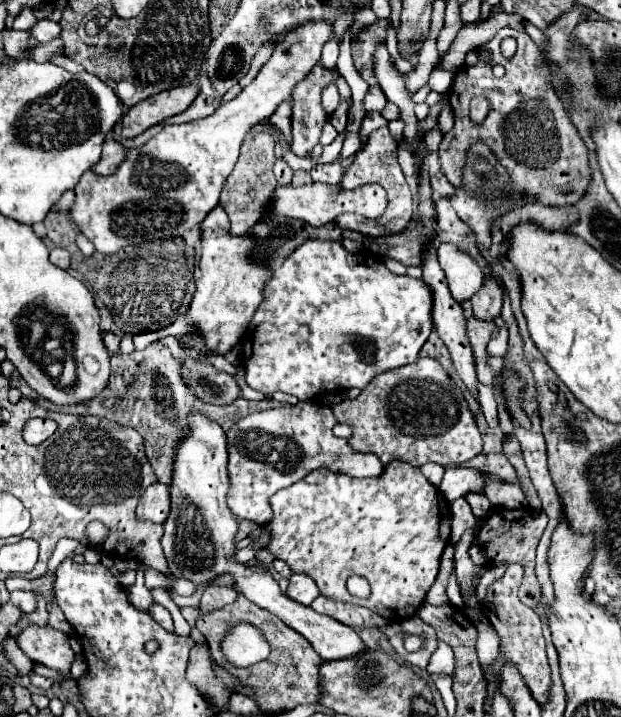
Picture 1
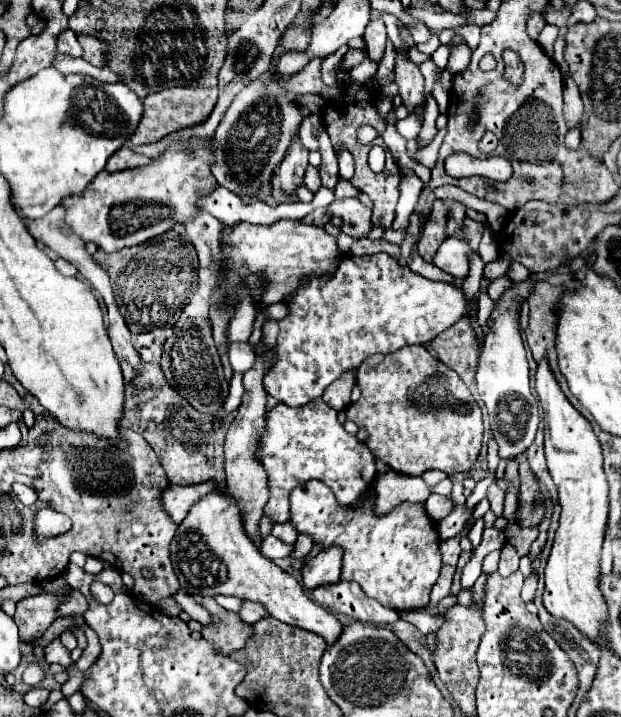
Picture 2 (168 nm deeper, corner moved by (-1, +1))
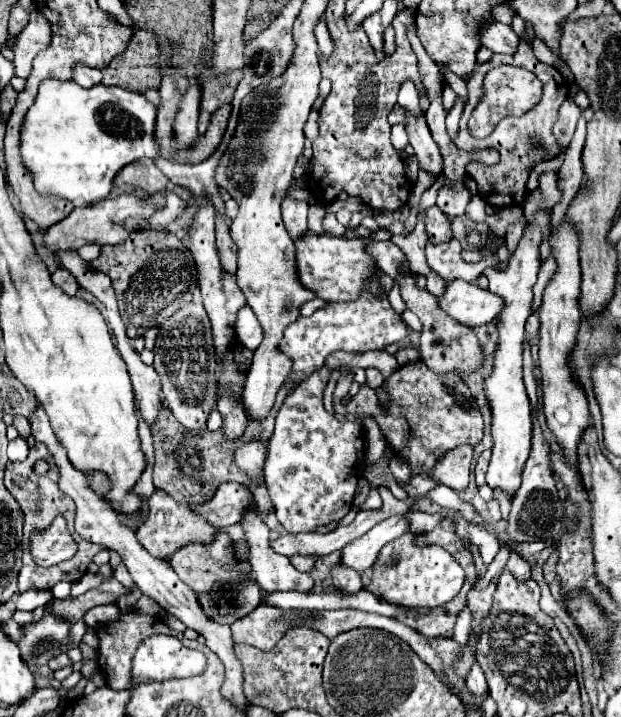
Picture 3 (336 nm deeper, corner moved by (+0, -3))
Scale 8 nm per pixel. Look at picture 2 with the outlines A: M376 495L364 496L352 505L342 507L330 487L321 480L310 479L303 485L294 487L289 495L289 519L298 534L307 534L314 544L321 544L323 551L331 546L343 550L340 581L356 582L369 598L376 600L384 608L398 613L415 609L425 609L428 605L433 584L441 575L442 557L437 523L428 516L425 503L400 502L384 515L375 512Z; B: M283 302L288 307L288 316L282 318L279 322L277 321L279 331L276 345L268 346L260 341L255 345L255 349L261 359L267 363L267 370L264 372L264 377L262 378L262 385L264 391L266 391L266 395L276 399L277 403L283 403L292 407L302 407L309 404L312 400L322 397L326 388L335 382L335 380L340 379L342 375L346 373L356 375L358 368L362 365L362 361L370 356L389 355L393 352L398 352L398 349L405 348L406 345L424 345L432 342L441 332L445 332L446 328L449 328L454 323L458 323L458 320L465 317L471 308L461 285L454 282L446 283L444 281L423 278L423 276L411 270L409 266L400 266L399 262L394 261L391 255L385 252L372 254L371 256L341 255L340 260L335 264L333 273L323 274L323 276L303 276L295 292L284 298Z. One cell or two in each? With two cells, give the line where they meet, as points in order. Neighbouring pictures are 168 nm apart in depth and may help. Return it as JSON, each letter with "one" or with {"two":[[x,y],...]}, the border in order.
{"A":"one","B":"one"}

